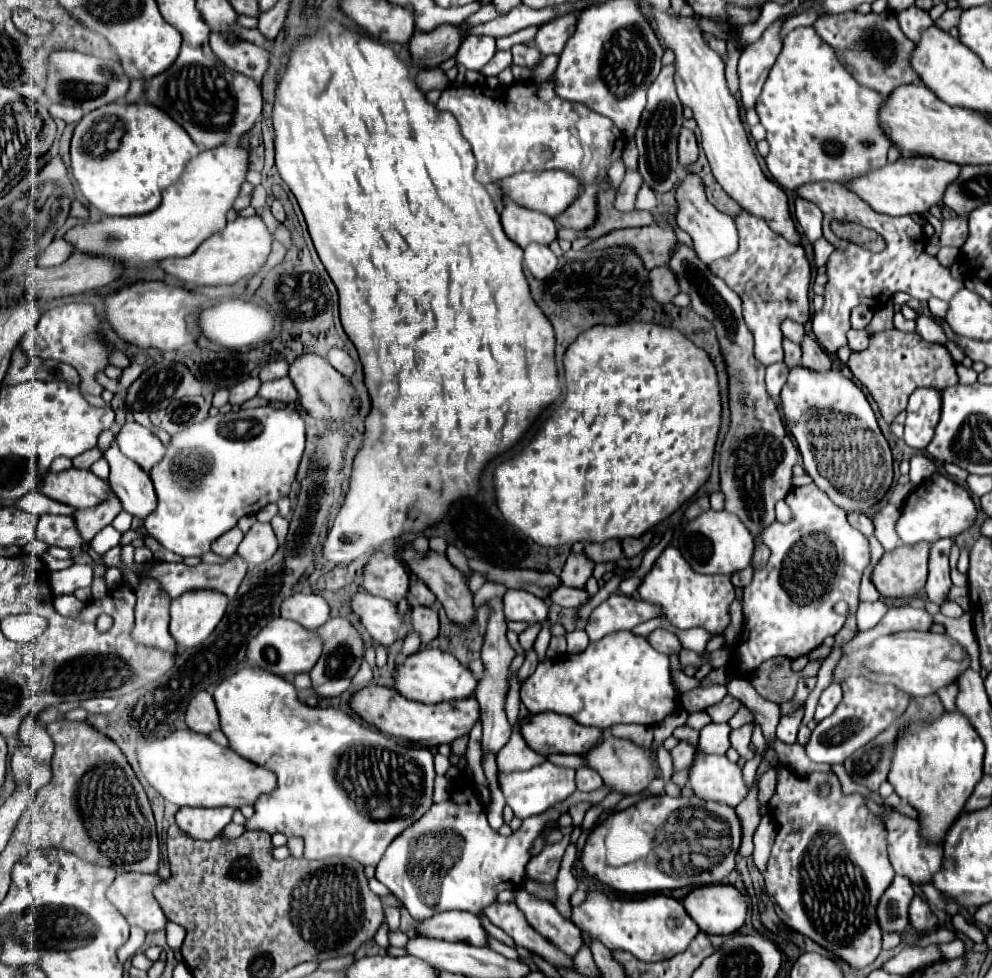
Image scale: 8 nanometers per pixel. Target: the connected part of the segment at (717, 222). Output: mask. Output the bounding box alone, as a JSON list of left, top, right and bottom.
[677,175,737,263]

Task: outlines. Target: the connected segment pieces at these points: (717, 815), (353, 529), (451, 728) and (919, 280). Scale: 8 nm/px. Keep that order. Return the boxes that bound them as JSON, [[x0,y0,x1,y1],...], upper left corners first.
[[581,795,741,893],[273,21,561,565],[351,685,481,747],[797,181,963,353]]

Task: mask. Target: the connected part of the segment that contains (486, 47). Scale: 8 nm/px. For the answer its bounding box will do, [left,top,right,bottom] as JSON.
[455,35,495,71]

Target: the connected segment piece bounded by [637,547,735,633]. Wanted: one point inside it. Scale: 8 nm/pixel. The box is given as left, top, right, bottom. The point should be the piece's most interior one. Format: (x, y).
(689, 599)

